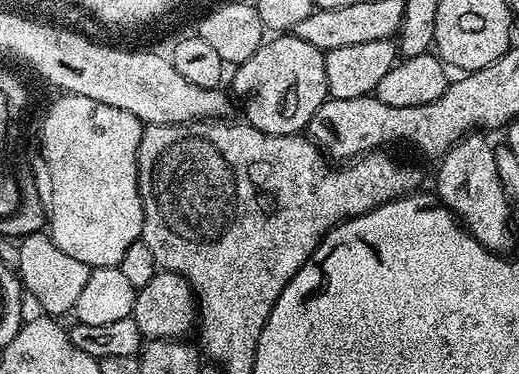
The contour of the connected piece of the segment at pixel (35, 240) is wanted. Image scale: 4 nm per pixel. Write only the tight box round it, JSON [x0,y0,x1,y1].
[16,231,91,318]

